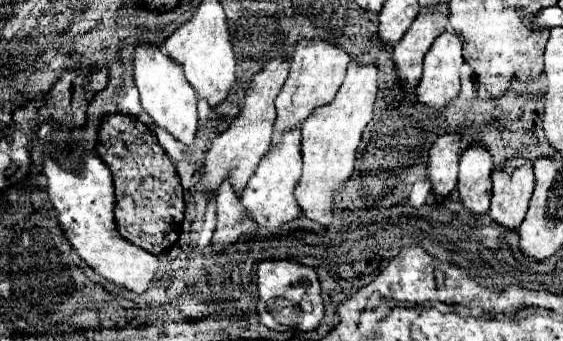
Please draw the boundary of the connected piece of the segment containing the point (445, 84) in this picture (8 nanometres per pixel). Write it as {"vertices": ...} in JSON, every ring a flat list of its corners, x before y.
{"vertices":[[448,28,444,34,440,34,434,40,432,48,428,50,426,60,424,60,424,74,422,74,422,80,420,80,418,88,416,88,418,102,424,104,426,108,430,108,432,114,438,114,446,104,450,104,458,96,462,64,464,64,464,58,462,58,460,40,456,40,456,34,452,32,452,28]]}

